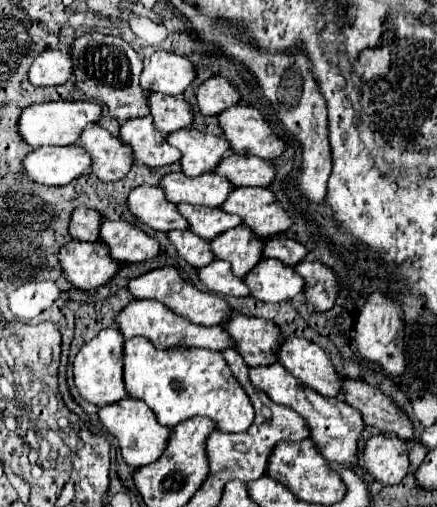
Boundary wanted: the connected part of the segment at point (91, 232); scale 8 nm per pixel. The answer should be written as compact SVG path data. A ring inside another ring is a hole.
M76 208L70 218L68 232L72 240L94 242L98 240L98 228L102 224L102 216L92 208Z

